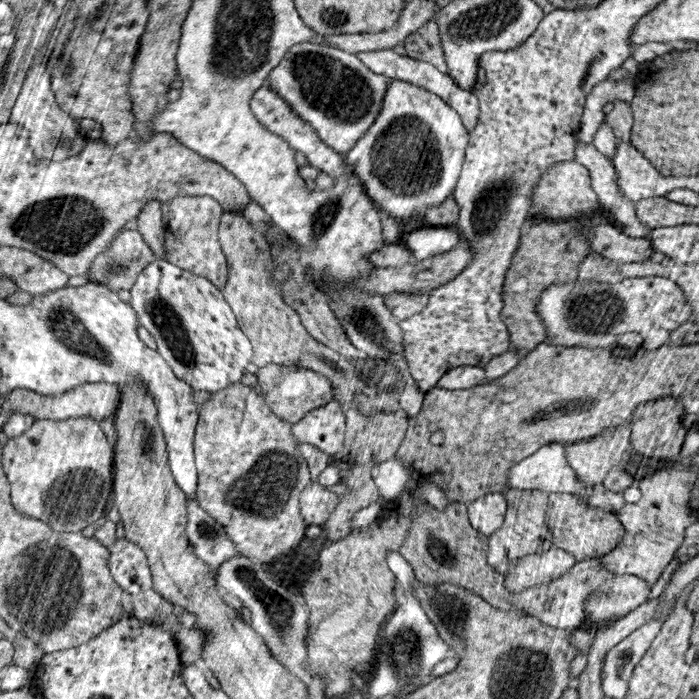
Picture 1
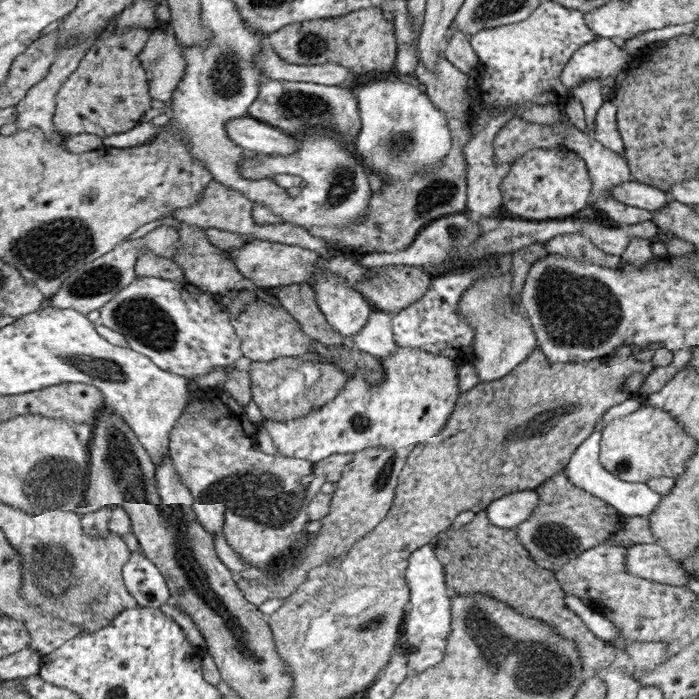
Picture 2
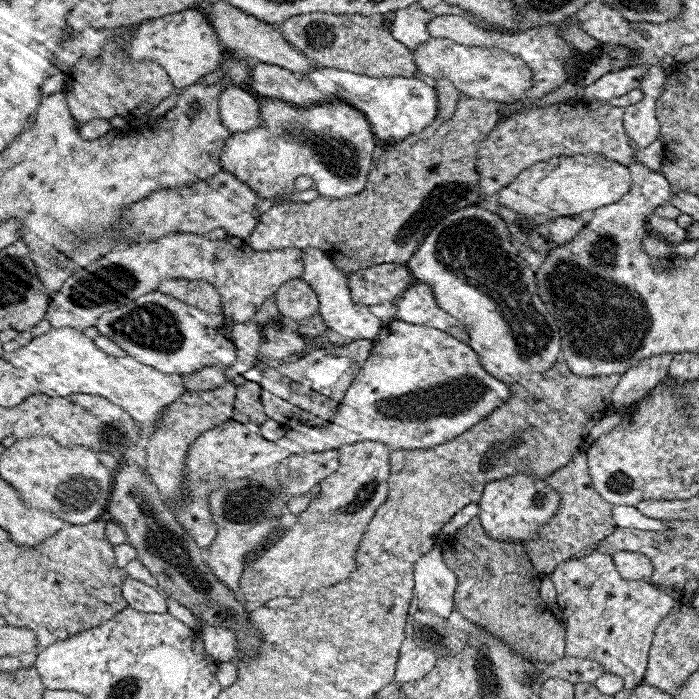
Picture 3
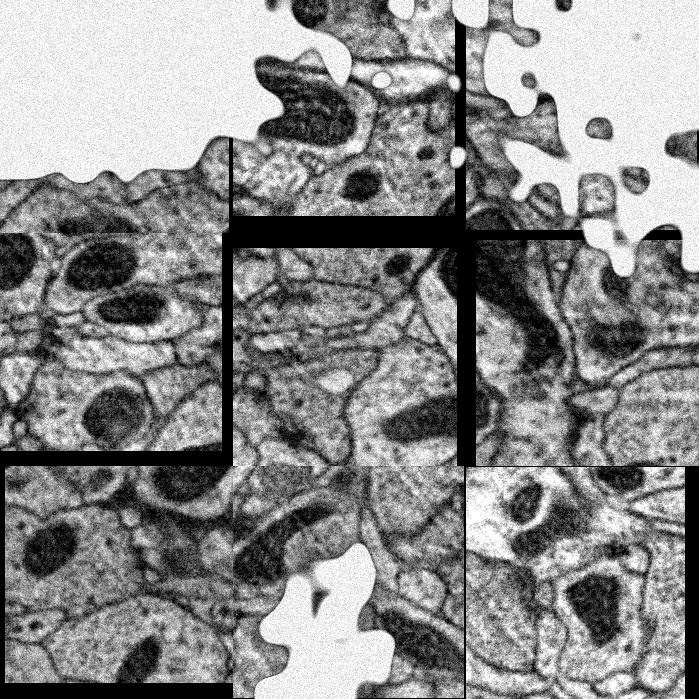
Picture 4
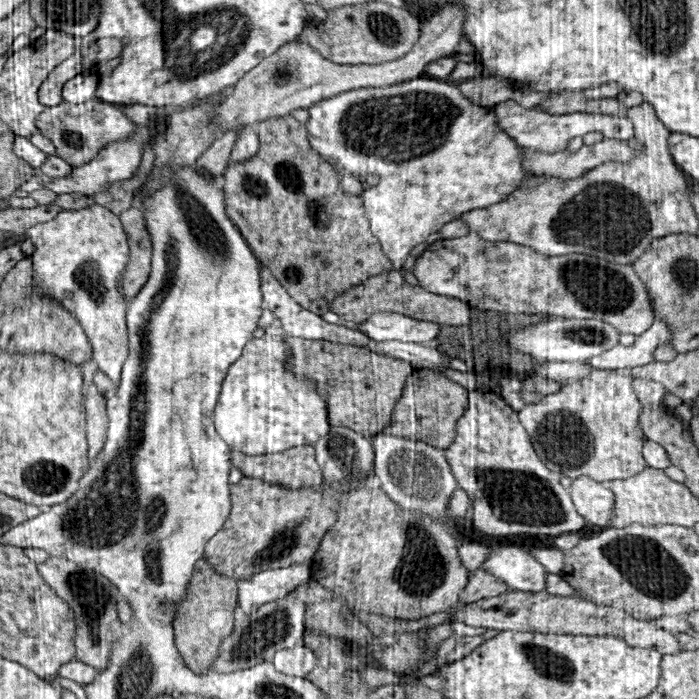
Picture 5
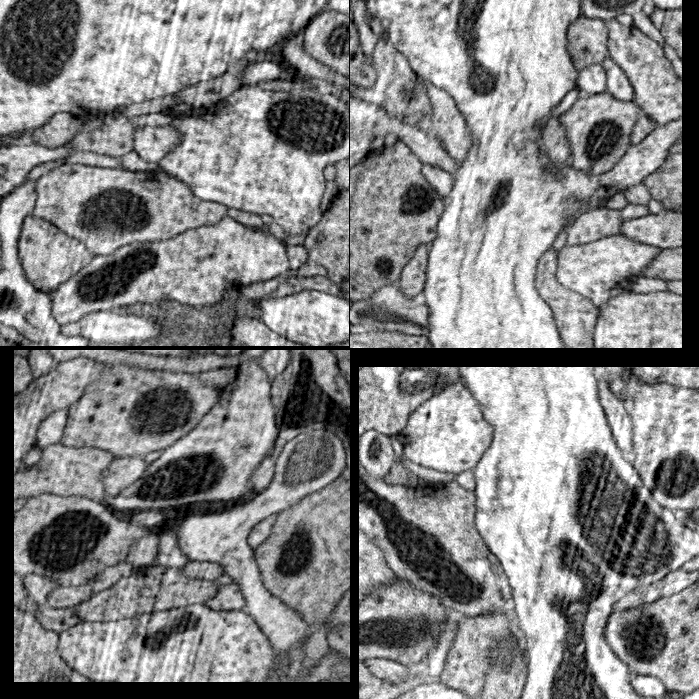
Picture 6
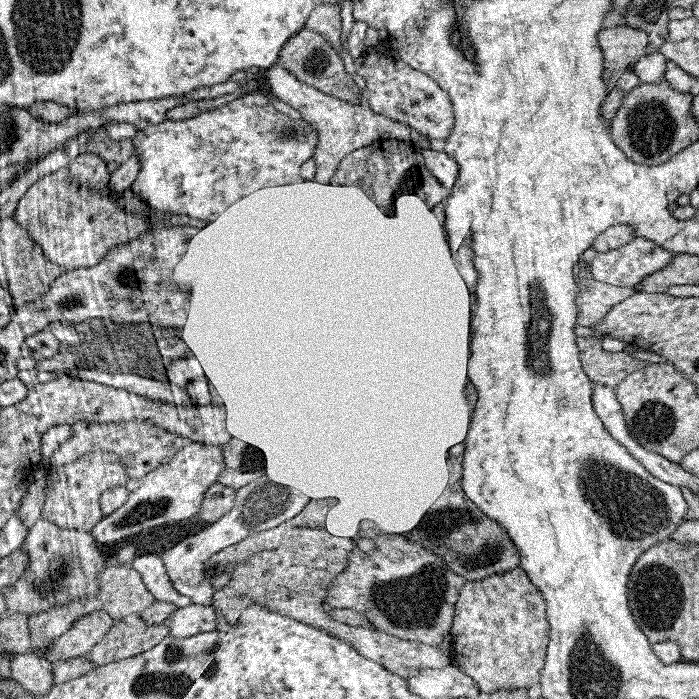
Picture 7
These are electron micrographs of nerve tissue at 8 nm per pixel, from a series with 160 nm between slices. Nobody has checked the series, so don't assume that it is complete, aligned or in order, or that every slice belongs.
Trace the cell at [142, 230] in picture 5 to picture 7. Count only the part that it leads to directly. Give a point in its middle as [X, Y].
[595, 298]

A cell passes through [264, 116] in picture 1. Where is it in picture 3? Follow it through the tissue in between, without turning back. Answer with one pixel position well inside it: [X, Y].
[238, 109]

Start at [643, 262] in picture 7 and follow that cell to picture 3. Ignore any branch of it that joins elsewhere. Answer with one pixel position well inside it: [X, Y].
[612, 306]

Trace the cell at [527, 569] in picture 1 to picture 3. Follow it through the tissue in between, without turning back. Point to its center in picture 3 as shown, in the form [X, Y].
[606, 618]

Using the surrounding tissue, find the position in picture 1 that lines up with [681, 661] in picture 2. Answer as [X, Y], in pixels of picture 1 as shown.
[643, 664]

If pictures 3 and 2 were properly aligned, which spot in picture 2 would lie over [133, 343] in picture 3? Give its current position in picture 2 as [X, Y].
[125, 331]

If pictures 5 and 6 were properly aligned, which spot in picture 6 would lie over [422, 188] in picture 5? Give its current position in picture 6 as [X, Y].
[281, 180]

